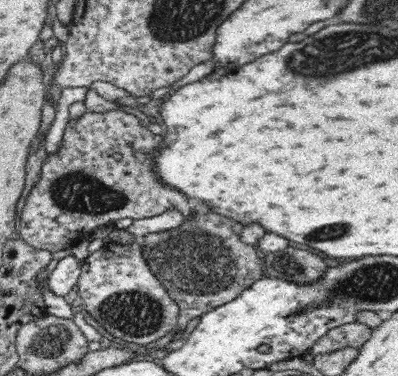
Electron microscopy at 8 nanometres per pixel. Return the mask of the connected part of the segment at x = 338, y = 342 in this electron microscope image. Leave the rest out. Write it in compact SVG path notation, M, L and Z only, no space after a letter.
M354 320L328 330L310 349L309 354L328 354L342 348L356 348L364 345L372 335L373 328Z

